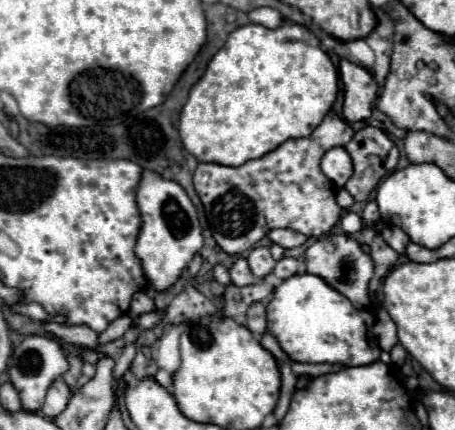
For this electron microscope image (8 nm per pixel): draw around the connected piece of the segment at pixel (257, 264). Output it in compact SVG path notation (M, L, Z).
M255 247L255 249L251 249L247 261L249 261L249 267L251 267L253 275L259 277L259 279L263 279L265 275L269 275L269 273L273 271L275 263L277 263L277 261L271 257L269 247Z

